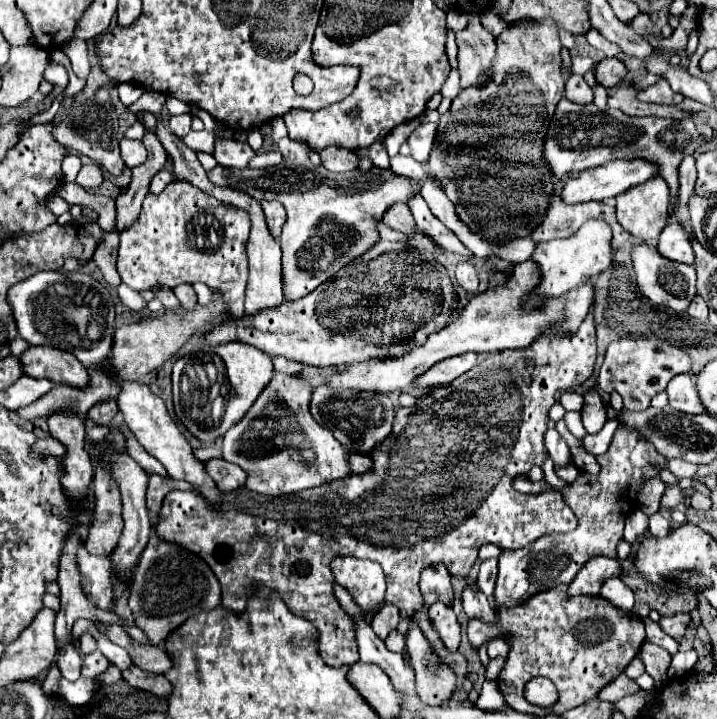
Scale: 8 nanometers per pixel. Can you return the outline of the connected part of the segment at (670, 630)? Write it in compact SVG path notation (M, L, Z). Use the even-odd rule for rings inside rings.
M676 614L676 616L672 616L672 618L662 618L662 620L660 620L660 628L679 642L682 640L690 622L692 622L690 614Z

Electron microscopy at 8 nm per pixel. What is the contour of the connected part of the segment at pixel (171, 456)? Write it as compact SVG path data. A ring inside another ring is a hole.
M120 380L118 382L120 386L120 394L118 394L118 406L120 406L120 414L124 418L124 422L128 424L128 428L136 434L138 442L154 456L158 458L166 470L170 472L170 476L174 480L188 480L190 484L196 486L196 492L202 492L202 496L206 496L206 500L210 500L210 504L218 504L218 496L222 494L214 480L206 474L204 470L204 464L200 460L194 458L192 454L192 448L188 444L188 440L180 434L178 426L174 424L174 420L170 418L162 398L158 398L156 394L152 394L152 390L142 384L142 382L126 382L126 380Z

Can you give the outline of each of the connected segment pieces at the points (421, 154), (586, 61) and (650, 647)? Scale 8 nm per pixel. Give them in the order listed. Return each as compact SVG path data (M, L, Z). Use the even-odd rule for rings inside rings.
M420 124L410 136L408 146L412 150L412 158L416 162L426 162L430 156L430 148L436 138L436 124Z
M577 56L572 59L572 73L584 75L593 66L593 61L588 57Z
M644 642L638 656L640 656L640 660L644 662L646 672L656 680L656 686L666 684L666 680L668 680L666 670L668 670L668 666L670 666L672 656L670 656L664 648L660 648L660 646L652 644L652 642Z

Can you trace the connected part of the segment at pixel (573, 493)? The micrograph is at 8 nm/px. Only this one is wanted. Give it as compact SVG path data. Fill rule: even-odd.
M618 428L614 432L608 452L598 456L598 462L602 466L600 476L590 476L582 470L578 480L572 482L570 488L562 490L566 504L578 518L576 530L568 534L542 536L526 548L502 550L494 590L494 602L498 606L520 606L544 590L570 584L578 570L594 556L616 558L616 544L622 538L626 514L632 510L632 506L638 506L636 496L644 484L644 478L658 476L658 468L668 466L668 462L654 452L652 444L638 440L638 436L634 436L634 432L626 432L626 428Z

